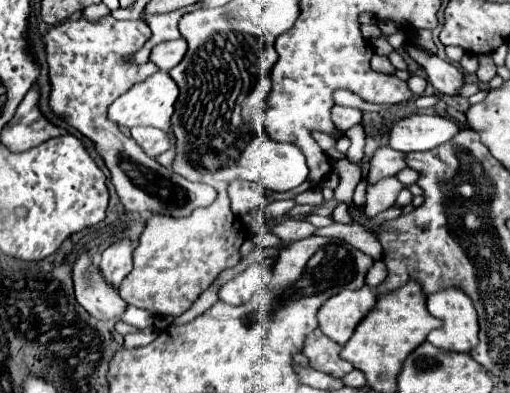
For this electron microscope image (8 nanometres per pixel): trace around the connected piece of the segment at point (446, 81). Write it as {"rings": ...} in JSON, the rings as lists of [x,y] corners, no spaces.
{"rings":[[[406,45],[404,49],[416,63],[420,63],[426,69],[428,81],[436,91],[440,91],[444,95],[460,95],[460,89],[464,87],[464,73],[458,67],[454,67],[452,63],[448,63],[440,57],[424,55],[422,51],[414,49],[412,45]]]}

